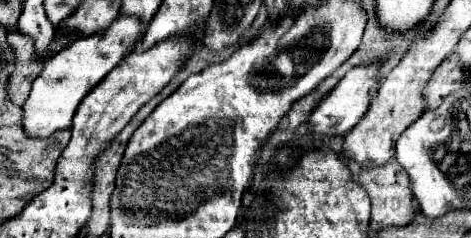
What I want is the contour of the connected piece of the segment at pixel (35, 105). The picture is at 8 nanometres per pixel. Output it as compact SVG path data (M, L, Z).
M117 17L115 23L111 23L111 27L107 31L101 31L101 33L95 33L91 37L81 37L77 41L73 41L71 45L67 45L65 49L49 55L43 63L43 69L41 73L33 79L31 83L31 91L29 91L29 97L27 101L23 103L23 131L27 137L31 139L47 139L51 137L53 133L57 131L63 131L63 129L69 129L71 127L71 121L73 121L73 115L79 107L79 103L83 101L83 97L113 69L121 63L121 59L131 51L133 43L135 43L135 35L139 35L139 23L135 23L135 19L123 19Z

